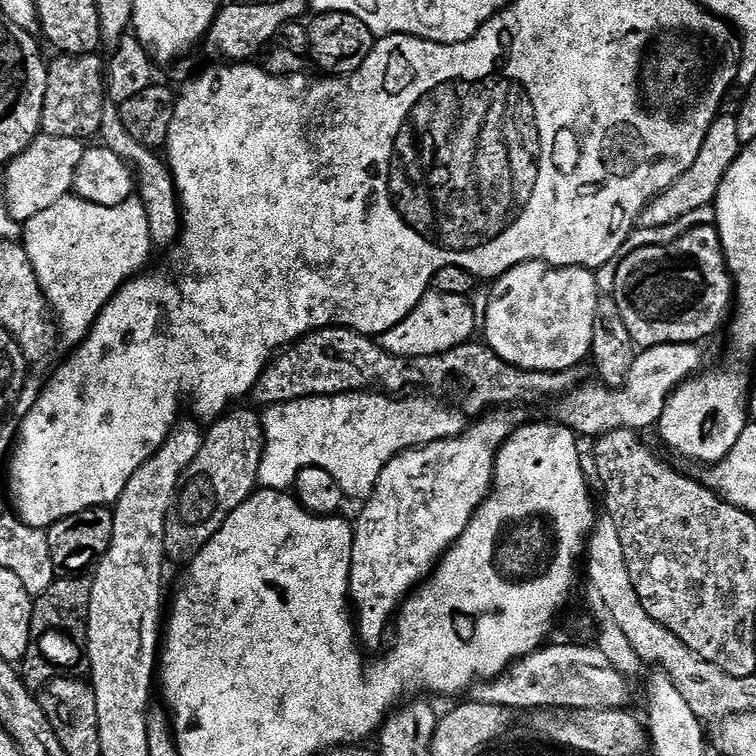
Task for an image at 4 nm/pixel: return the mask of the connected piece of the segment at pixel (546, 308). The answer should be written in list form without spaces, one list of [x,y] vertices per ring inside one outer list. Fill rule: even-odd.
[[[531,260],[509,268],[506,274],[502,274],[493,283],[496,285],[493,286],[492,297],[488,300],[488,313],[485,316],[483,313],[482,316],[482,332],[484,328],[485,336],[483,339],[488,347],[494,350],[494,354],[498,354],[498,358],[502,358],[519,368],[525,368],[528,372],[557,372],[583,365],[584,359],[587,361],[592,351],[592,339],[596,336],[596,315],[602,295],[602,289],[600,289],[599,282],[596,281],[596,276],[597,273],[591,268],[555,268],[553,264],[547,264],[544,260]]]

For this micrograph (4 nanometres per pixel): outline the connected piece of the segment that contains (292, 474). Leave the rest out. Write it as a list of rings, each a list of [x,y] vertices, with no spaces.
[[[369,390],[337,396],[307,396],[271,405],[262,416],[264,453],[259,483],[266,488],[288,490],[295,485],[302,470],[321,468],[334,474],[345,497],[363,501],[378,482],[383,468],[396,455],[408,448],[452,439],[468,428],[469,417],[439,399],[427,400],[420,395],[424,394],[397,398]]]

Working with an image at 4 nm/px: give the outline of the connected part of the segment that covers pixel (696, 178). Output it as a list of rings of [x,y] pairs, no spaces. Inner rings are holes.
[[[721,114],[716,117],[715,122],[710,126],[706,136],[706,142],[690,170],[678,178],[671,186],[657,196],[655,200],[644,205],[644,213],[640,216],[640,224],[646,228],[666,228],[671,229],[672,224],[679,222],[683,216],[688,216],[691,212],[696,212],[699,208],[704,208],[715,201],[716,195],[720,193],[722,182],[726,178],[733,162],[740,156],[740,139],[738,138],[738,122],[735,115]]]

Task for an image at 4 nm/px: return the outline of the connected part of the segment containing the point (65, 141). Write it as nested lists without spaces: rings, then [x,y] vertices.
[[[41,134],[32,141],[25,152],[8,161],[5,178],[5,202],[12,219],[27,222],[34,214],[42,214],[42,210],[50,210],[54,202],[73,191],[72,183],[78,170],[78,162],[82,162],[86,144],[83,139],[62,138]]]

